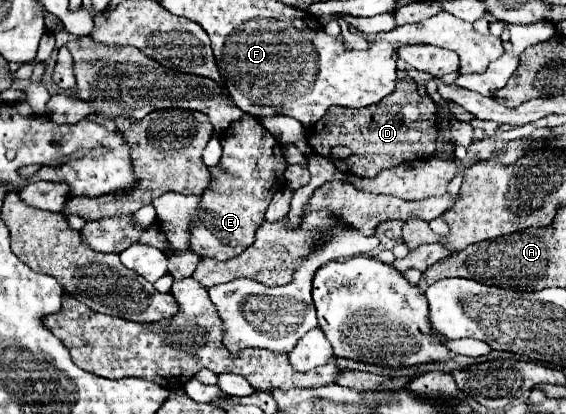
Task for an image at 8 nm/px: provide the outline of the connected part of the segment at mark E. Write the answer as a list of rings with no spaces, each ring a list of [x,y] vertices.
[[[243,116],[237,126],[227,130],[221,140],[223,156],[217,166],[211,168],[213,182],[201,196],[201,210],[193,218],[193,252],[199,256],[211,256],[229,260],[241,254],[255,240],[255,230],[265,222],[265,210],[273,194],[285,188],[283,170],[287,166],[281,144],[263,128],[253,116]]]

